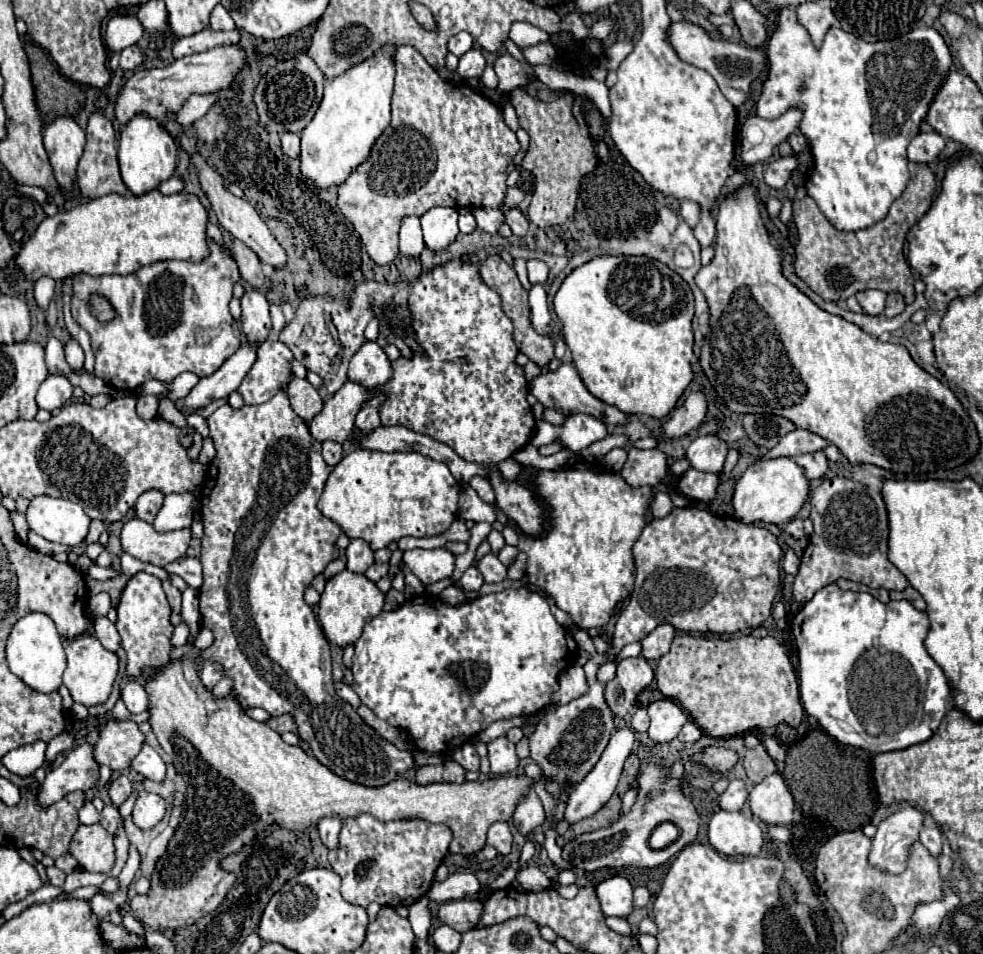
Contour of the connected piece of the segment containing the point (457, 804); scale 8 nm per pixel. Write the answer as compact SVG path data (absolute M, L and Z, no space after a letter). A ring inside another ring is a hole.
M171 661L147 681L145 691L149 693L149 723L159 739L159 745L187 783L185 815L177 825L165 855L155 863L151 891L147 895L135 895L129 901L133 915L143 925L149 925L153 929L181 929L201 921L205 915L215 911L237 881L235 873L221 869L221 859L239 853L243 847L255 843L257 835L265 833L273 825L289 831L305 831L307 827L317 825L323 817L339 817L343 821L361 813L369 813L383 823L397 819L429 819L431 823L445 823L453 831L451 853L469 855L485 845L487 829L495 821L511 819L519 801L533 787L533 779L527 775L501 775L485 781L465 781L459 785L417 785L407 781L405 777L399 777L381 787L365 787L361 783L347 781L321 765L315 757L307 755L301 747L287 745L271 727L247 717L243 713L243 707L233 697L215 701L213 695L203 687L199 669L193 661Z

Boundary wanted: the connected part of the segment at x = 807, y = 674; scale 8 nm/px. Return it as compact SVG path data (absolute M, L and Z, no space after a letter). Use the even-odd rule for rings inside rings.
M835 583L827 585L823 589L819 589L813 599L809 599L805 603L805 607L795 615L791 621L791 632L795 639L795 645L798 653L798 671L799 675L799 695L801 695L801 705L805 709L807 715L815 717L819 721L819 725L826 733L829 733L833 739L837 739L839 743L849 743L853 747L861 747L869 753L885 753L885 751L895 751L895 749L905 749L911 747L915 743L927 741L937 729L941 719L945 717L945 711L949 709L951 701L953 701L953 689L943 673L943 669L929 657L923 641L927 637L929 631L929 619L925 611L919 611L913 607L913 603L901 599L901 601L889 601L889 603L881 603L879 599L875 599L871 593L861 593L861 591L843 591L839 589Z

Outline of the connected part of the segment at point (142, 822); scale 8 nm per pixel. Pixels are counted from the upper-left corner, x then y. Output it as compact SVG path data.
M145 793L145 795L137 797L137 801L135 801L133 821L141 829L151 829L163 819L165 811L167 811L167 807L165 807L165 799L161 795Z

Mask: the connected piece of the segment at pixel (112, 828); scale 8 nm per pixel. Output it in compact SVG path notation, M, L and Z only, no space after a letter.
M107 805L107 807L101 811L101 825L103 825L109 833L115 833L119 827L123 827L123 817L121 817L119 809L113 807L113 805Z

